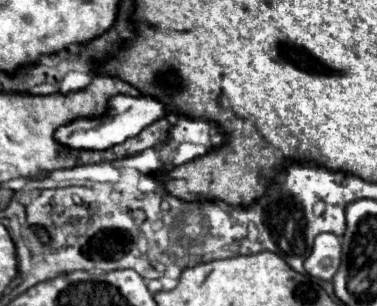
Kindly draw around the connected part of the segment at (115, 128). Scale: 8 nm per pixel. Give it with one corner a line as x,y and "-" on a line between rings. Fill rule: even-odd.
118,94
110,100
108,104
108,112
104,116
96,116
96,118
78,118
66,126
60,126
54,134
54,138
68,148
74,150
108,150
116,144
122,144
128,138
134,138
142,132
142,128
146,128
148,124
160,120
166,116
166,106
162,102
158,102
152,96
124,96

